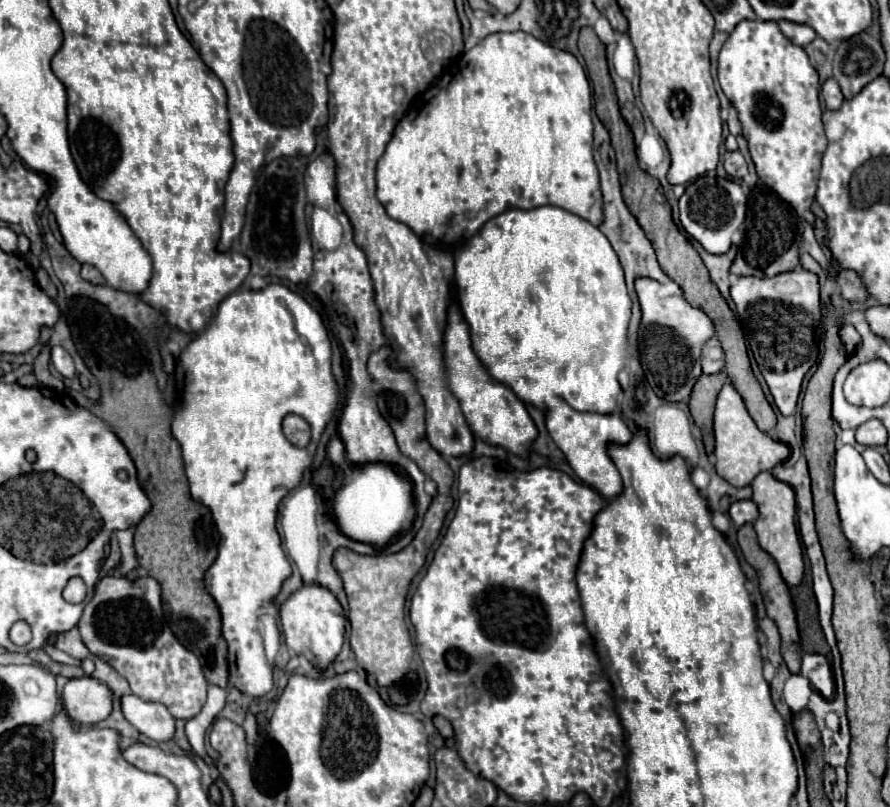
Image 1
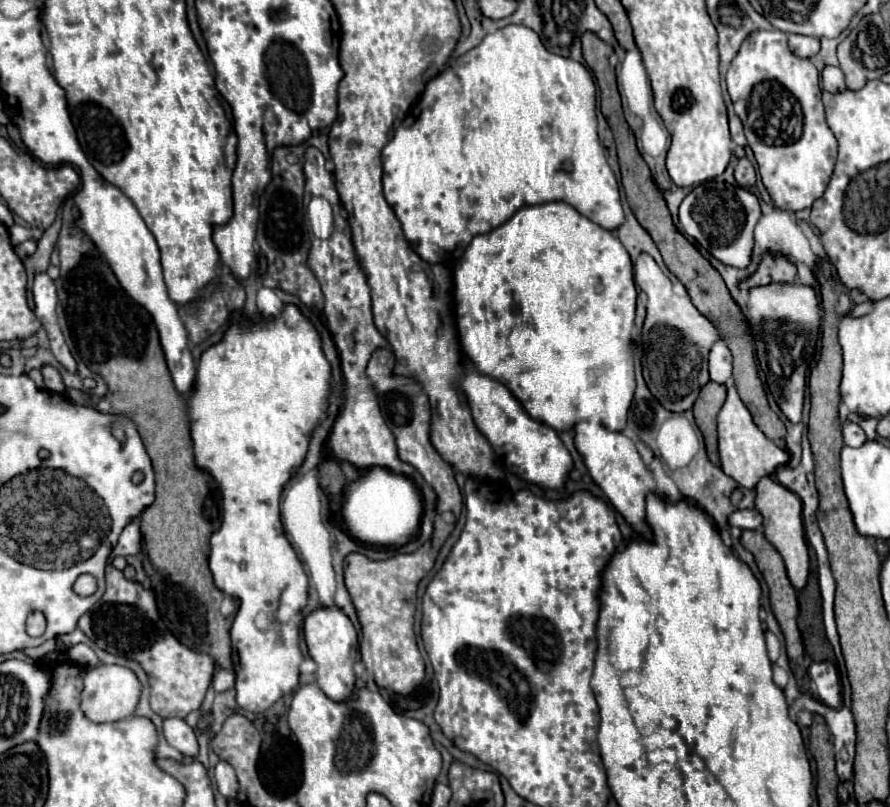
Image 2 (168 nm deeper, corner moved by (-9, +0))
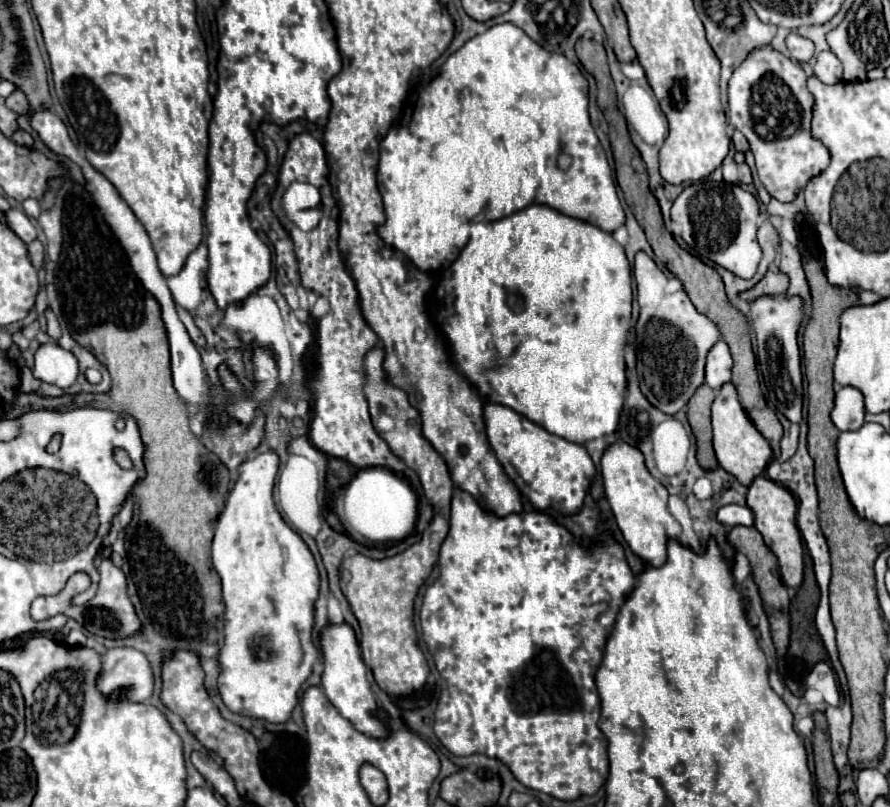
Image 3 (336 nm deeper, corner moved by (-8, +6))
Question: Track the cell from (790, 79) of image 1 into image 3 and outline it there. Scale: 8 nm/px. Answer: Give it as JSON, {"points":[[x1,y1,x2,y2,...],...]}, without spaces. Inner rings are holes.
{"points":[[765,45,753,49,729,79,731,125,749,141,755,155,757,173,769,195,781,203,793,203,797,193,825,171,829,147,811,135,813,95,807,89,807,75,801,63]]}

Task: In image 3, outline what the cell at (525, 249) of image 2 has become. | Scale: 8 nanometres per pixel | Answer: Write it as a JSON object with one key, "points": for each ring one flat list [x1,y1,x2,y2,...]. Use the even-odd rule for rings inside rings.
{"points":[[529,205,505,219,491,221,491,223,477,223,471,227,471,239,465,245,465,249,459,253,455,263,443,273,433,297,439,307,433,313,433,319,441,325,441,329,445,331,445,335,451,343,453,361,465,373,465,377,479,389,479,393,485,399,489,399,491,403,507,405,513,411,517,411,519,415,527,417,529,421,541,425,549,433,559,435,573,443,583,443,583,441,591,441,591,439,615,433,617,423,619,423,619,413,621,413,623,401,625,401,625,387,627,387,623,355,625,355,627,331,631,325,633,291,631,291,631,265,625,257,625,249,611,237,611,233,597,229,597,225,593,225,589,221,569,217,549,205],[511,289,517,289,523,295,523,299,527,301,527,309,523,309,521,313,513,313,507,307,507,293]]}

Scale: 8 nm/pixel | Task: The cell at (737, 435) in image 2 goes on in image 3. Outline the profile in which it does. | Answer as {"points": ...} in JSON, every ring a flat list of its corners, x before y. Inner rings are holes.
{"points":[[725,383,721,387,719,395,713,401,711,413,713,413,713,447,715,447,719,465,727,473,735,475,739,483,751,485,753,479,767,469,769,461,773,459,773,451,771,451,771,445,765,441,765,437,757,431,757,427,751,423,751,419,743,411,733,383]]}

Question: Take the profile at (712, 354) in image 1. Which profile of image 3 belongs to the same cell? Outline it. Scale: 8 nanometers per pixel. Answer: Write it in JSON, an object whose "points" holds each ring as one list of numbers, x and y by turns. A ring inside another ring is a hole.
{"points":[[717,341,709,355,707,355,707,367,705,367,705,383,713,389,721,389,727,381,731,381,731,353,725,341]]}

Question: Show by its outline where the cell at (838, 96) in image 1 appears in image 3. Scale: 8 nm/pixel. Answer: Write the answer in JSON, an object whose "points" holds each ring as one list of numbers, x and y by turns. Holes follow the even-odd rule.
{"points":[[823,51,817,55,817,65,815,65,815,75,823,81,823,83,839,83,843,81,843,69,841,69,841,61,831,53,831,51]]}

